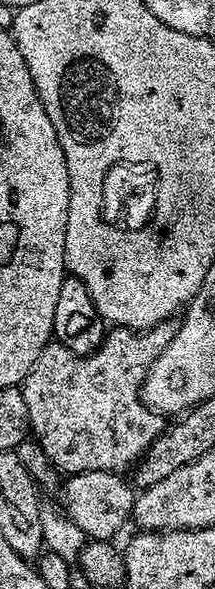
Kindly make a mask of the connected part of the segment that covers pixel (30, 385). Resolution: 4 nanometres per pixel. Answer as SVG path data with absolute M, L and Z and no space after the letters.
M171 319L163 320L153 328L113 327L104 341L88 356L79 356L66 346L49 342L36 355L34 366L22 381L22 391L26 398L26 410L30 414L30 432L37 444L48 456L48 463L64 474L77 472L124 471L139 464L148 447L156 440L157 417L146 407L142 399L144 379L156 359L172 341L177 325Z

